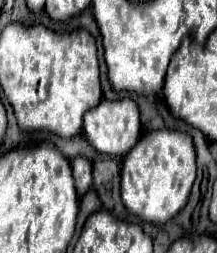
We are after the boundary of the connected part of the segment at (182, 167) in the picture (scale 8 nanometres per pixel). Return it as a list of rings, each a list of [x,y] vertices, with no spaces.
[[[160,129],[142,135],[142,141],[124,157],[122,163],[122,201],[126,209],[144,221],[166,223],[188,201],[192,183],[196,179],[196,153],[192,137],[174,131]]]

